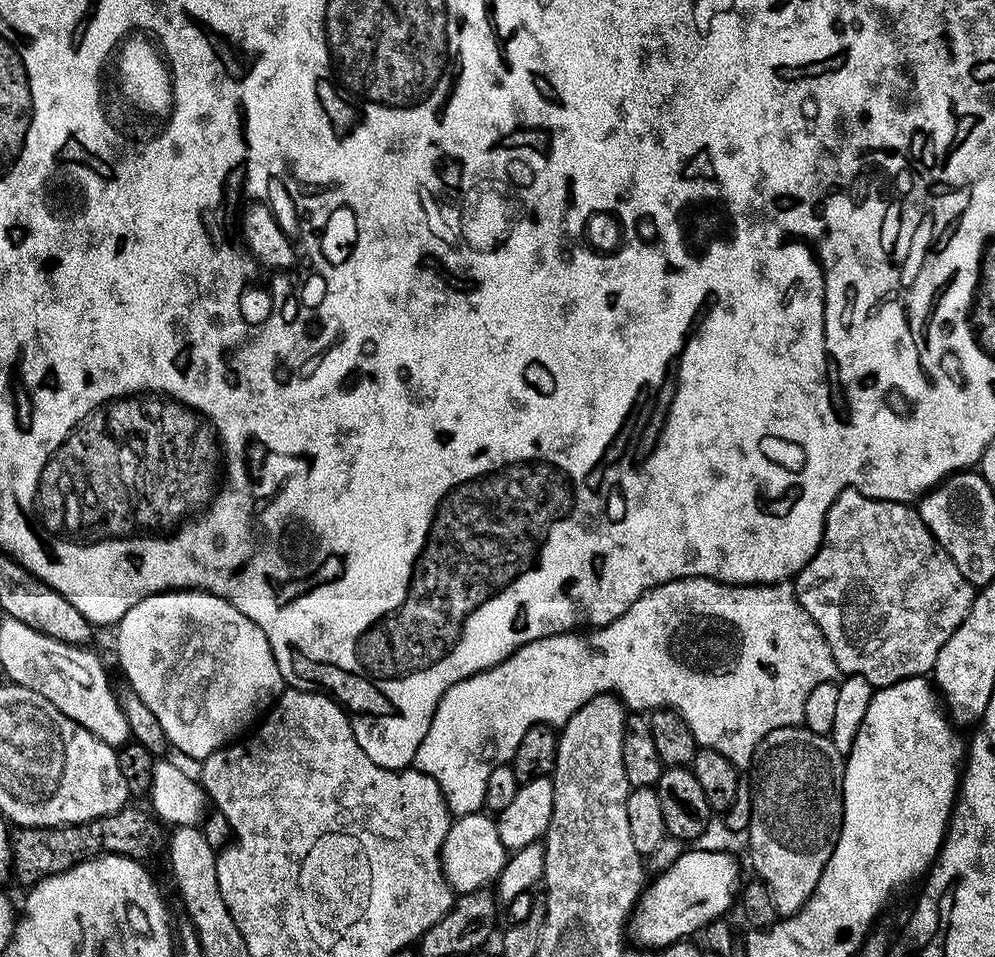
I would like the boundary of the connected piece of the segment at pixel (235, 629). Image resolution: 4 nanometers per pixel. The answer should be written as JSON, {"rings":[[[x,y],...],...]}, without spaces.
{"rings":[[[199,590],[155,592],[153,596],[142,598],[142,602],[138,602],[138,606],[130,606],[130,610],[126,610],[120,623],[115,625],[114,632],[116,632],[116,656],[120,659],[120,668],[124,671],[125,678],[128,679],[125,680],[127,687],[133,688],[138,694],[138,698],[142,698],[142,702],[146,706],[150,706],[150,711],[154,714],[154,718],[158,718],[162,730],[166,730],[169,745],[175,751],[198,758],[202,762],[219,748],[233,743],[241,735],[239,732],[251,720],[259,721],[262,714],[267,713],[268,709],[276,703],[286,687],[282,674],[278,670],[278,662],[274,662],[270,642],[266,642],[266,634],[262,634],[258,625],[250,622],[250,618],[246,618],[246,614],[239,612],[228,600],[224,600],[220,596],[211,596],[209,592]]]}

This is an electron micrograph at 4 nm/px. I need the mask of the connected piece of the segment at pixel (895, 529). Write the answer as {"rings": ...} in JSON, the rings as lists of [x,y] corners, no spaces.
{"rings":[[[857,488],[838,494],[826,514],[820,548],[811,562],[796,573],[792,584],[800,605],[826,638],[837,673],[845,677],[861,675],[876,690],[891,689],[898,682],[927,672],[929,675],[942,646],[967,618],[977,593],[958,570],[954,558],[924,526],[919,511],[902,501],[875,500]]]}

